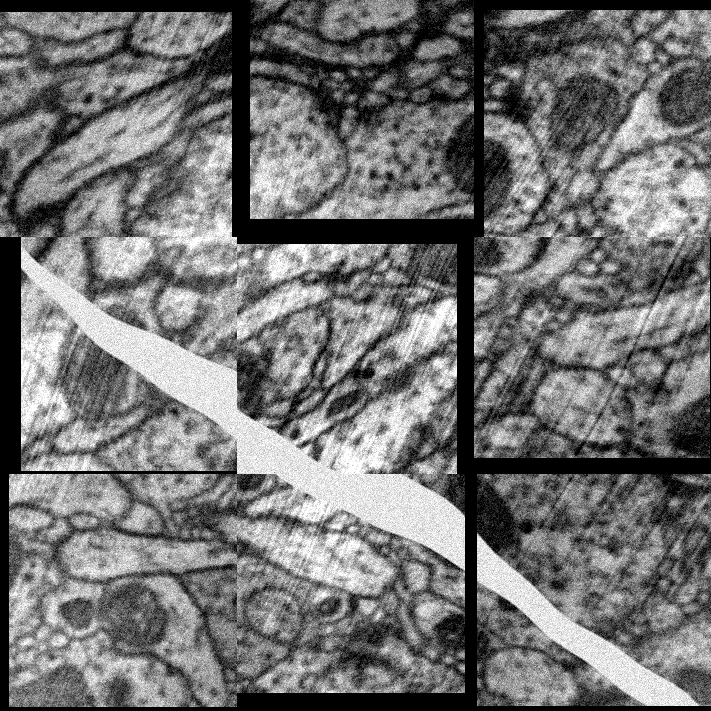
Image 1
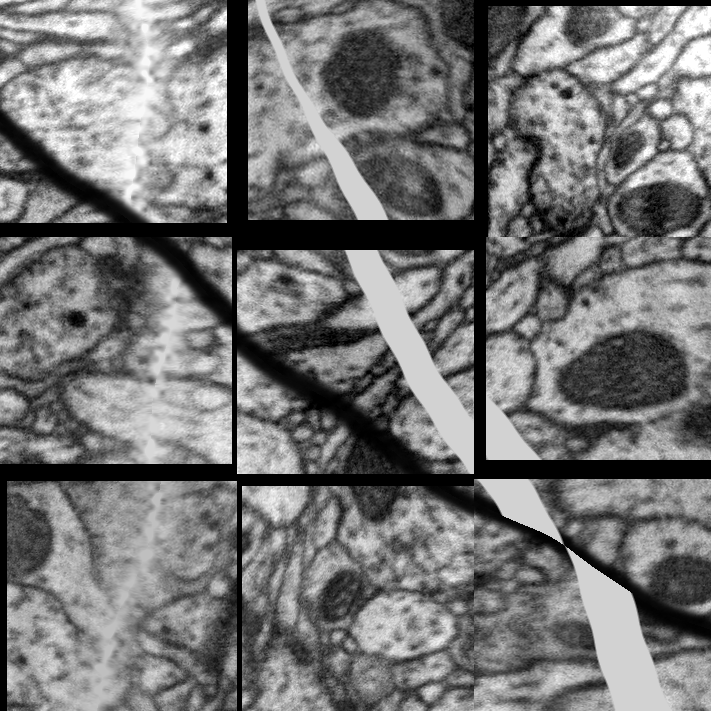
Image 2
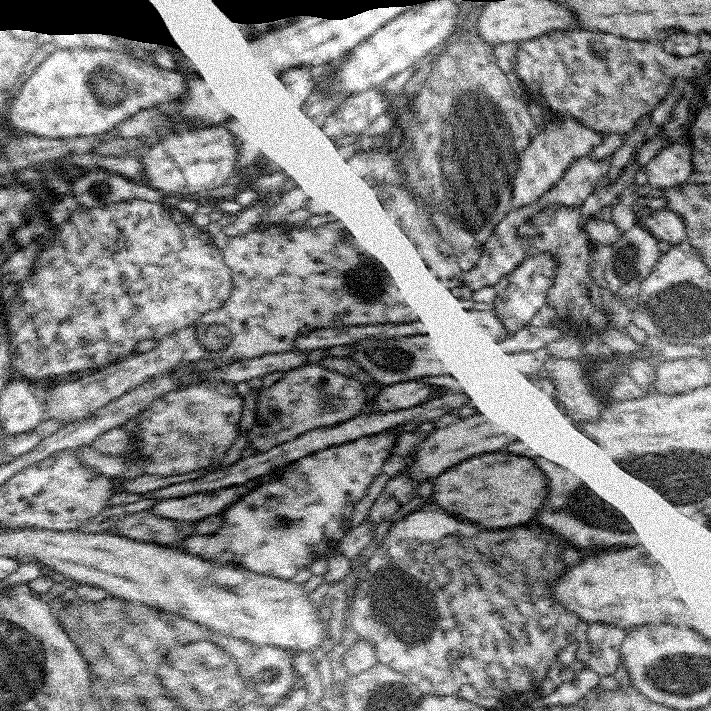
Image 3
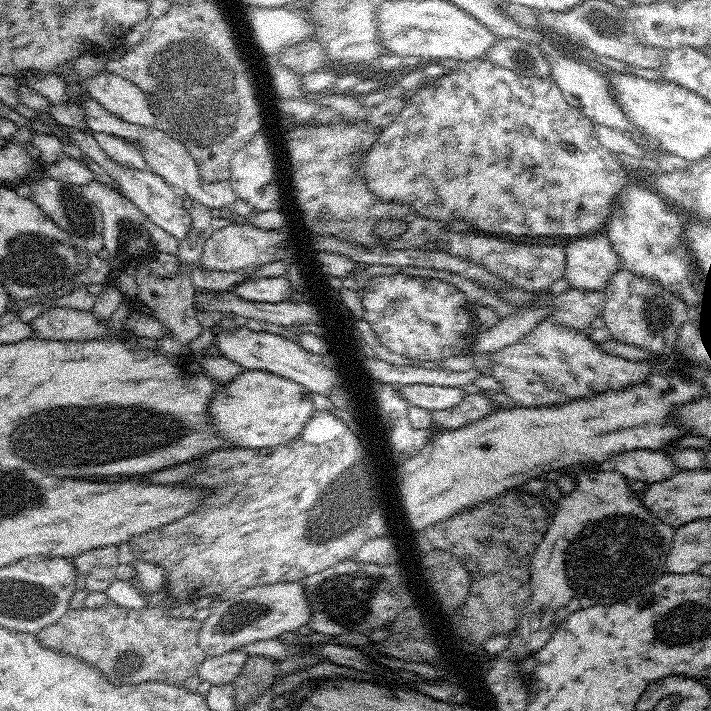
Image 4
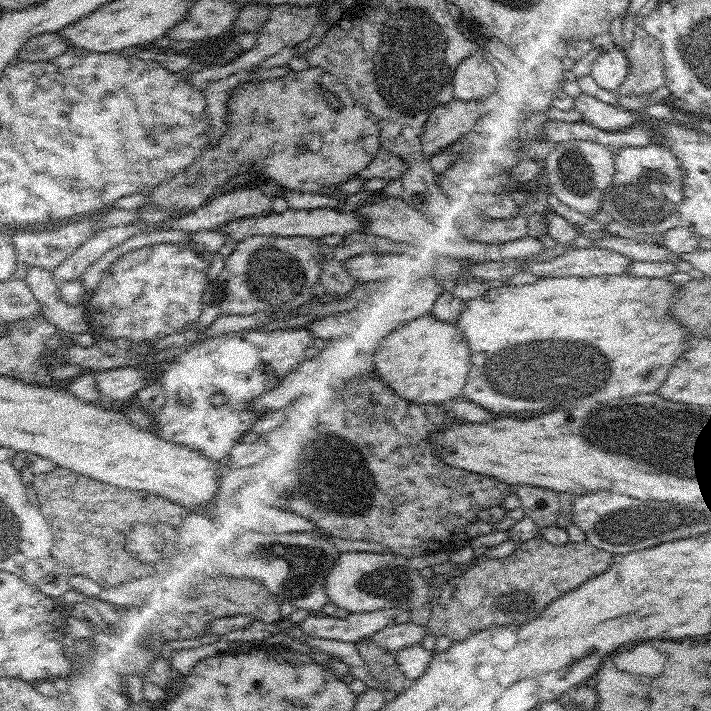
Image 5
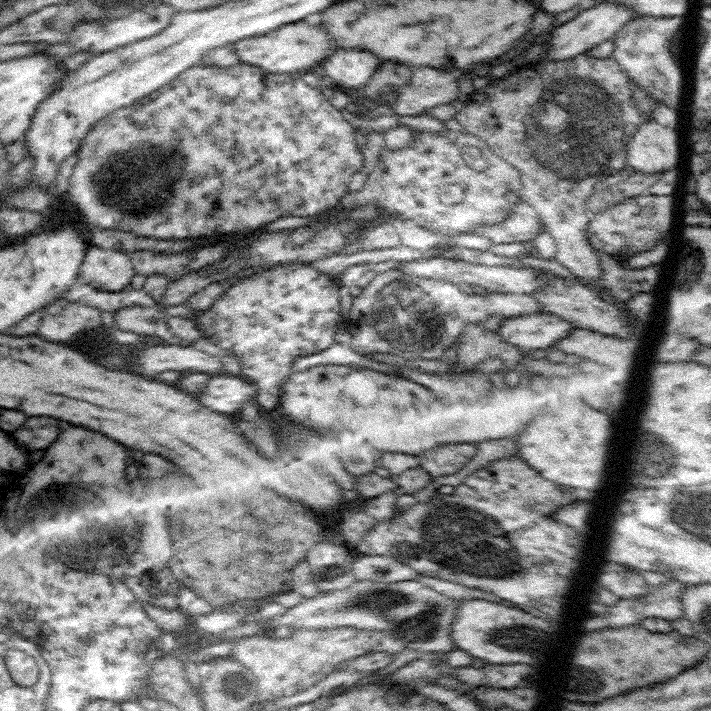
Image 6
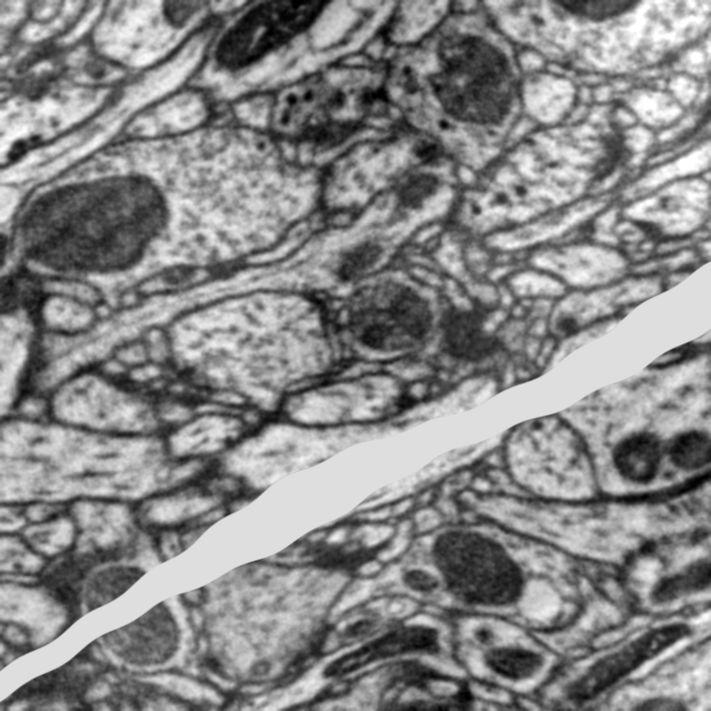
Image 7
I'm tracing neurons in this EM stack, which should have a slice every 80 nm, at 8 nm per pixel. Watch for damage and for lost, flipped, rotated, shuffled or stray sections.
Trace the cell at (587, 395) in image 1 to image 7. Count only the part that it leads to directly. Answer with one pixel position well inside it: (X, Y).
(542, 456)

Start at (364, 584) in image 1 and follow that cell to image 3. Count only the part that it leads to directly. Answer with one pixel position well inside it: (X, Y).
(271, 612)

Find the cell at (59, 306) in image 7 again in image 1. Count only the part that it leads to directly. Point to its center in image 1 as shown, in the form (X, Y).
(178, 307)

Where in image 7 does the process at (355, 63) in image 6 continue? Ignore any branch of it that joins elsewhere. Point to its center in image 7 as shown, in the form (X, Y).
(258, 112)

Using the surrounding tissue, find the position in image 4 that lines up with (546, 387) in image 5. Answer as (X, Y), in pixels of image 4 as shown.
(85, 452)

